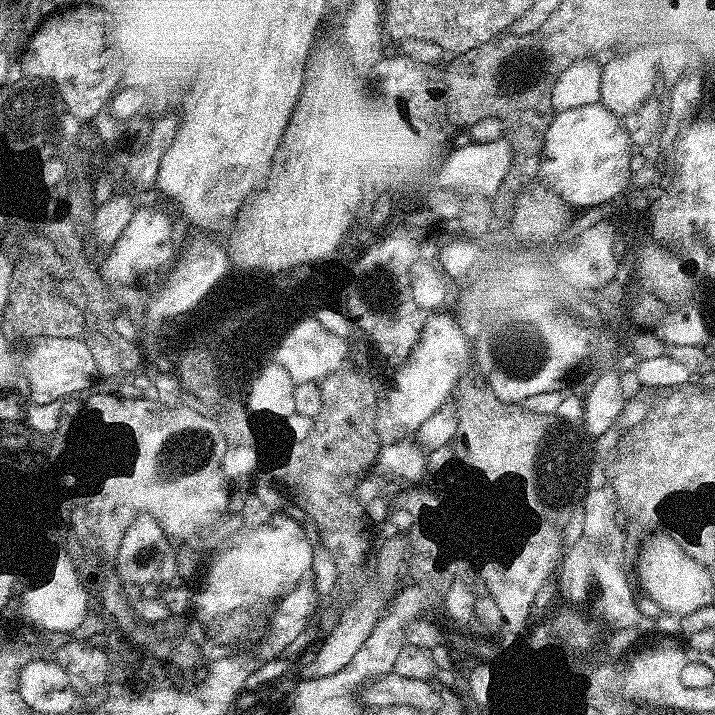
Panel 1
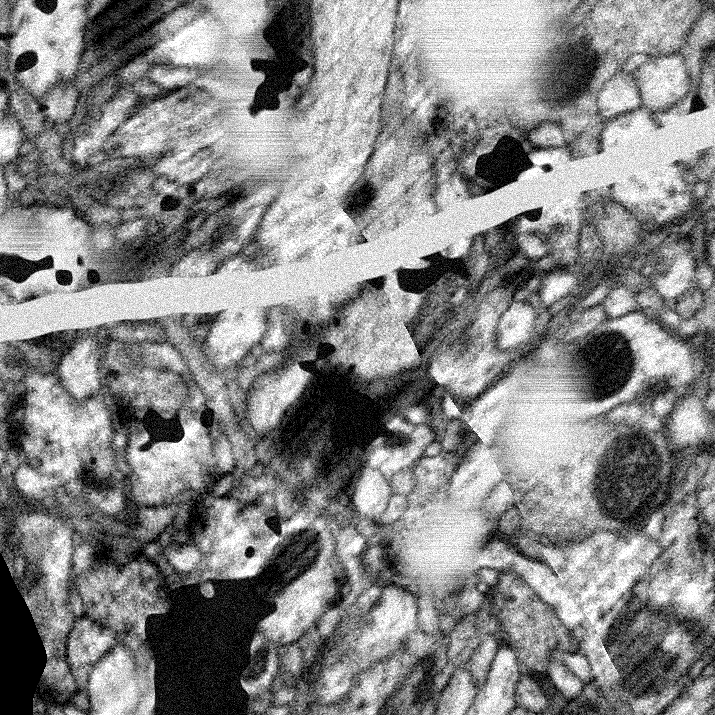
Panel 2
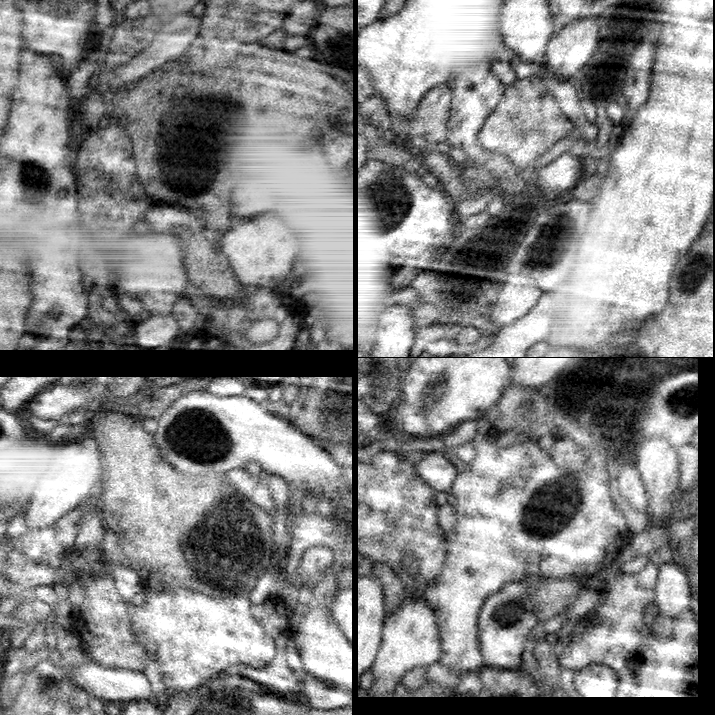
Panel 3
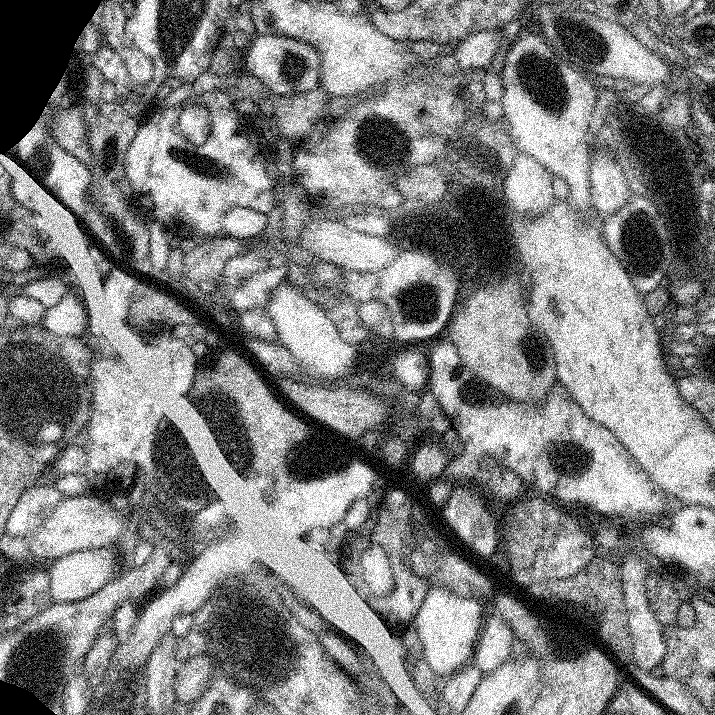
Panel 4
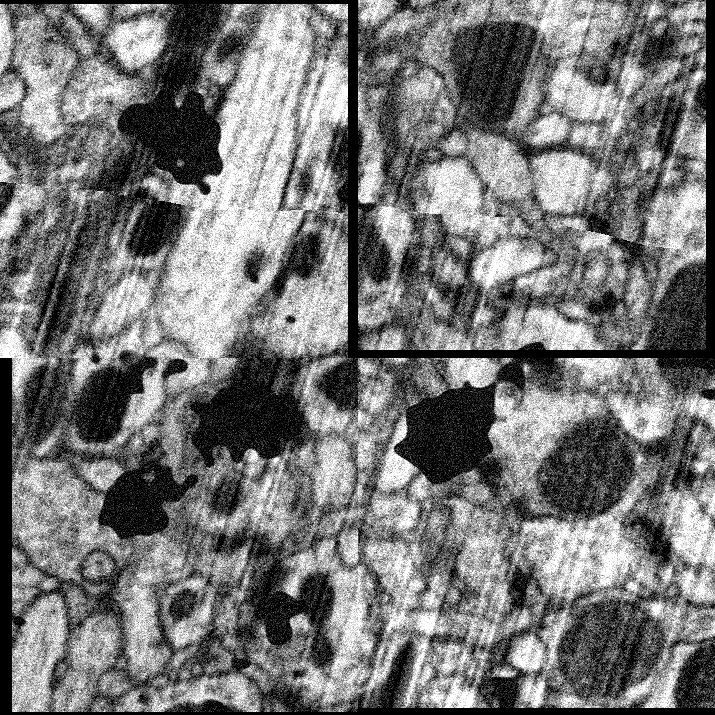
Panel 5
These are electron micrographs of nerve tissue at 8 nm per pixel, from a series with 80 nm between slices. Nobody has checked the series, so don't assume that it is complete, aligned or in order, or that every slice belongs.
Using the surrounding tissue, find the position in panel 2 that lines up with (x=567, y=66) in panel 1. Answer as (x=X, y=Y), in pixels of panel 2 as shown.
(x=609, y=69)

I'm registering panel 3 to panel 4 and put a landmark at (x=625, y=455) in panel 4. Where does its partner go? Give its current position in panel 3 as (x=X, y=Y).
(x=6, y=129)

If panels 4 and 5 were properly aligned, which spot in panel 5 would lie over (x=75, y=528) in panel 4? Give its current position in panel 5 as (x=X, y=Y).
(x=700, y=546)

